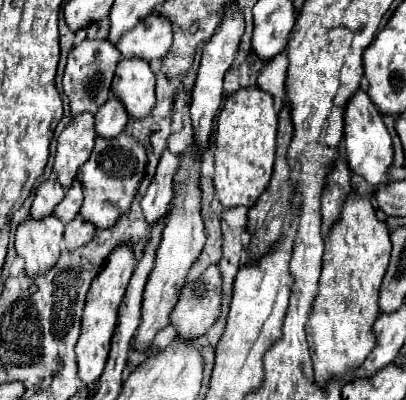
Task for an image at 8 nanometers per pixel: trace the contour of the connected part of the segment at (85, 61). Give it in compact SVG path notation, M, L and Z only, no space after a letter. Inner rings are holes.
M84 40L82 44L74 46L68 54L68 64L64 70L64 94L68 96L72 116L80 116L84 112L94 114L110 96L110 82L120 62L120 52L112 48L108 40Z

